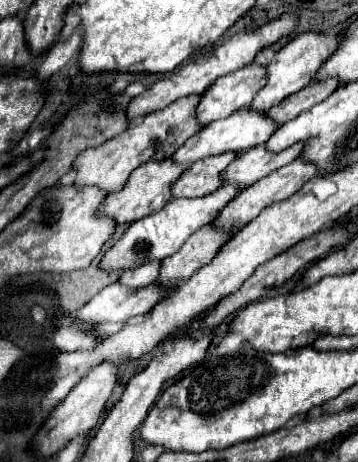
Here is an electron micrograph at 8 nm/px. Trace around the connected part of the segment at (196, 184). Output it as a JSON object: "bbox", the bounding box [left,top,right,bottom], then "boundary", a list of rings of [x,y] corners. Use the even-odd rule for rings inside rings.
{"bbox":[172,151,238,197],"boundary":[[[226,151],[226,153],[192,163],[190,169],[184,171],[178,183],[174,185],[172,195],[174,197],[204,197],[208,193],[214,193],[224,183],[222,171],[230,165],[230,161],[236,155],[238,155],[236,151]]]}

